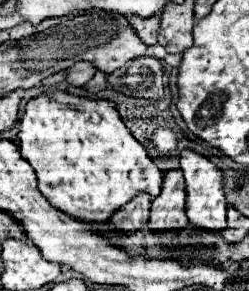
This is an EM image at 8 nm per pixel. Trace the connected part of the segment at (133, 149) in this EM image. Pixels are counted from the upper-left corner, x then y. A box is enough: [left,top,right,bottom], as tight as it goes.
[18,92,162,222]

